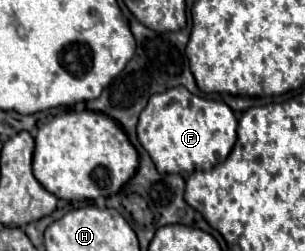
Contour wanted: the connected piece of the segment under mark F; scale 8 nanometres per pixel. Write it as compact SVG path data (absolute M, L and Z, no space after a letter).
M174 87L150 97L140 113L138 141L160 173L192 173L196 169L212 167L228 157L236 143L236 117L222 101L202 99L192 95L186 87Z

